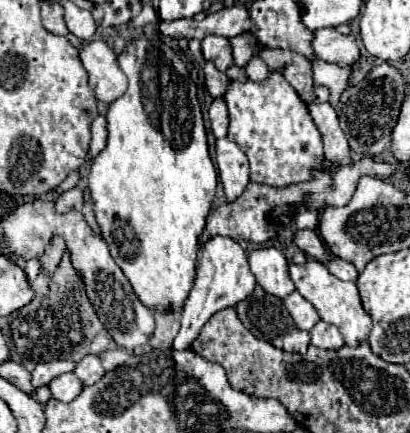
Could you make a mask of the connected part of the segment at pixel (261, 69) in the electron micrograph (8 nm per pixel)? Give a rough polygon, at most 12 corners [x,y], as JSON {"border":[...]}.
{"border":[[258,56],[244,66],[250,80],[264,80],[270,68]]}

